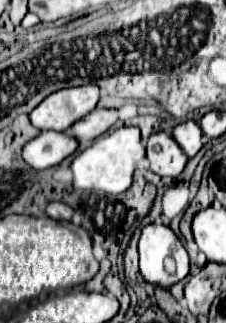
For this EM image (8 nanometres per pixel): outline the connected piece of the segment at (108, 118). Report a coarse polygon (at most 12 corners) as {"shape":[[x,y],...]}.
{"shape":[[94,109],[68,135],[94,141],[118,119],[114,109]]}

